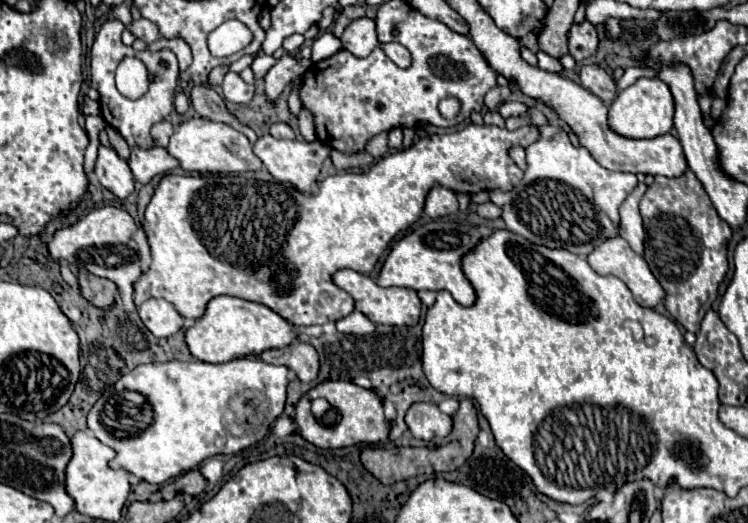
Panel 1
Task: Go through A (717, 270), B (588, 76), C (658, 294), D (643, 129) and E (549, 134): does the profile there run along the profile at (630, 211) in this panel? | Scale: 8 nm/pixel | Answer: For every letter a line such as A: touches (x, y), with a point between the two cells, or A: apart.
A: touches (642, 221)
B: apart
C: touches (629, 245)
D: apart
E: touches (619, 208)

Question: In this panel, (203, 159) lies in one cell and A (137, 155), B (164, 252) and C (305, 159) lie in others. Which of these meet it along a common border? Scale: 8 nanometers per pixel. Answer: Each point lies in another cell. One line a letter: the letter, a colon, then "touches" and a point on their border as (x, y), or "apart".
A: touches (173, 157)
B: touches (217, 172)
C: touches (258, 157)

